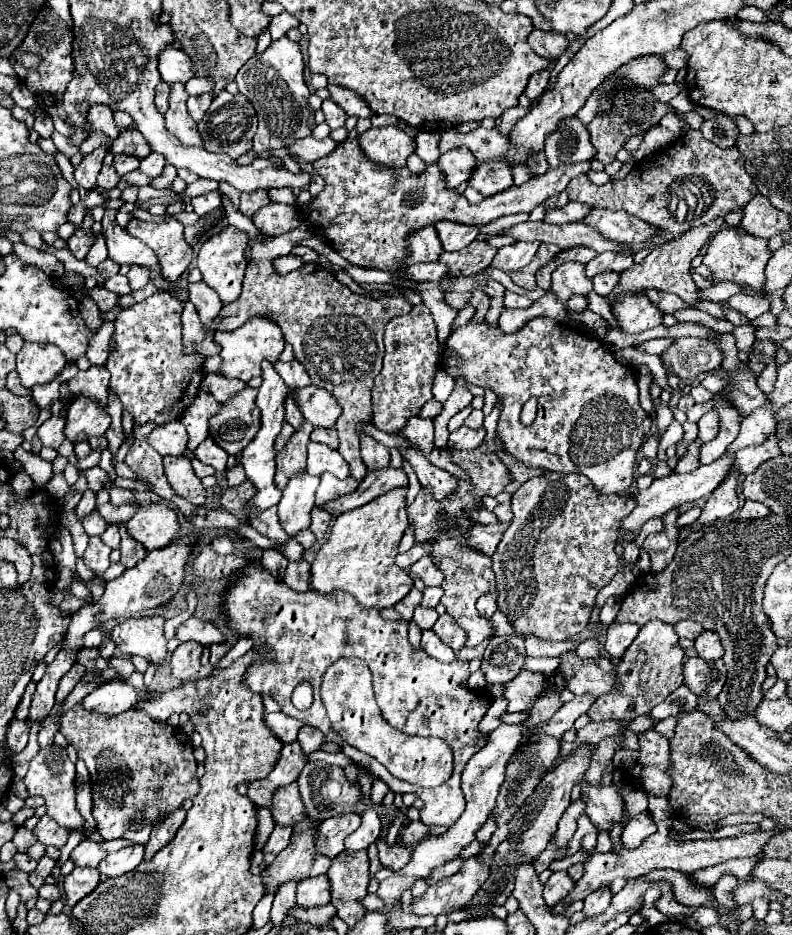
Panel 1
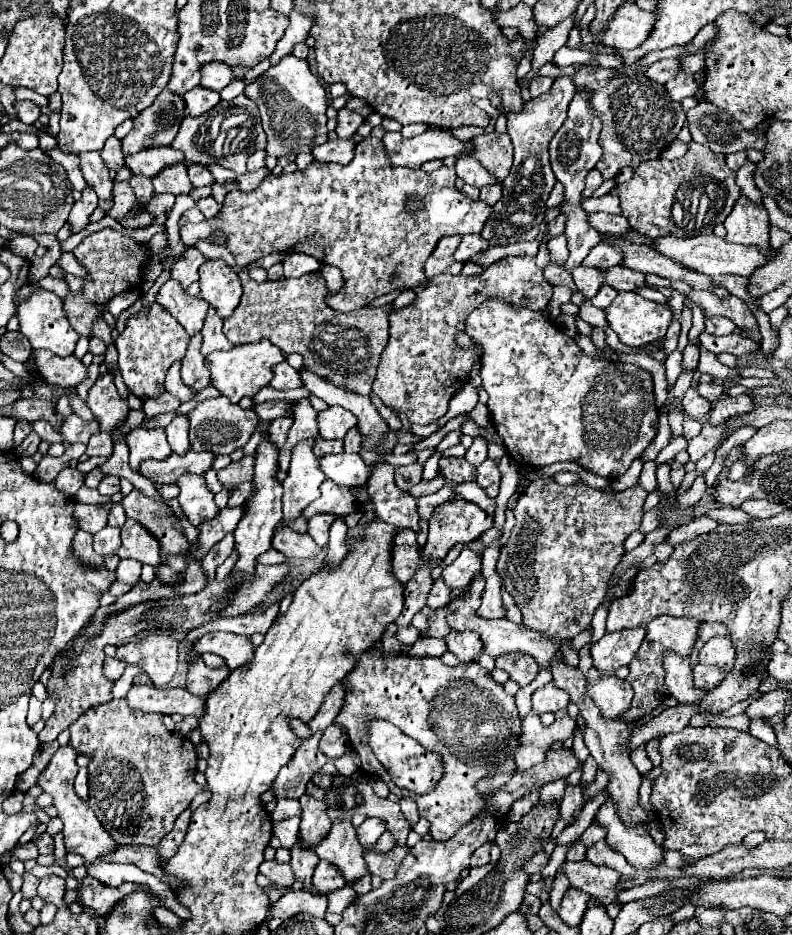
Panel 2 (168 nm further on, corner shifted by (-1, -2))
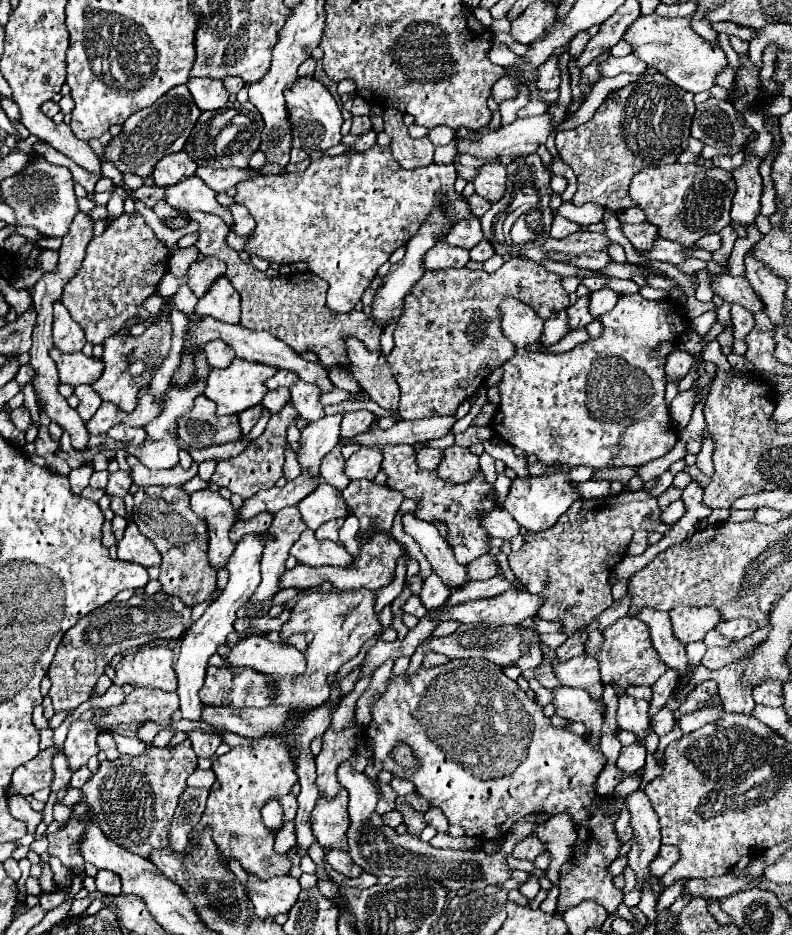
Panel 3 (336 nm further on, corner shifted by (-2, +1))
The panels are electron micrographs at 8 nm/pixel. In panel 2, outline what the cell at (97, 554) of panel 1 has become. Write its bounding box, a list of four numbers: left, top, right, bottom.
[94,527,120,555]

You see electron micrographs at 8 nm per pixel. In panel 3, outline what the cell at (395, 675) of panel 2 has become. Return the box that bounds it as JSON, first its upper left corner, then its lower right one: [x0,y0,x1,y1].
[367,658,623,914]

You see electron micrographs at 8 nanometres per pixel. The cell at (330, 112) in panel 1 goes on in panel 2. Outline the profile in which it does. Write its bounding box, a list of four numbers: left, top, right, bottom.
[336,109,362,139]

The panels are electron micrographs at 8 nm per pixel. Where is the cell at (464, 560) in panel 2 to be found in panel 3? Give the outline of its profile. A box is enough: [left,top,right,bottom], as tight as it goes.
[467,554,499,580]

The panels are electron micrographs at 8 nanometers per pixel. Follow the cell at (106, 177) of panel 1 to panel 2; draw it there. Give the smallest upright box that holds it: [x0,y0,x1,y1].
[106,181,136,219]

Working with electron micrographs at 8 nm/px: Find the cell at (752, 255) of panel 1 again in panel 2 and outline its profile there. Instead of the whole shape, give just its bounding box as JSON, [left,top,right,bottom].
[724,195,772,253]

